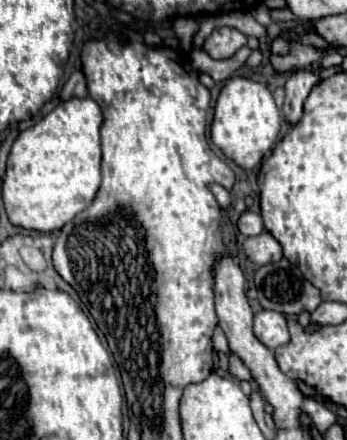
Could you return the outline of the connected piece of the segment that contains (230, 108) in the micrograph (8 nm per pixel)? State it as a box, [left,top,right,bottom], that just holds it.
[210,77,280,169]

